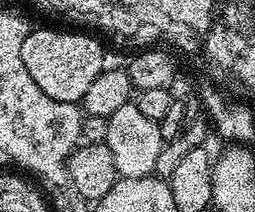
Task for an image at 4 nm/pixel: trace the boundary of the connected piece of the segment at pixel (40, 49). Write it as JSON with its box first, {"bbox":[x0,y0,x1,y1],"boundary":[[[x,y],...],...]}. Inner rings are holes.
{"bbox":[22,30,105,104],"boundary":[[[29,30],[26,41],[22,41],[22,65],[26,65],[26,73],[34,77],[34,85],[46,93],[54,101],[79,104],[86,97],[86,89],[94,85],[94,77],[105,70],[104,47],[92,35],[79,35],[76,31],[36,31]]]}

